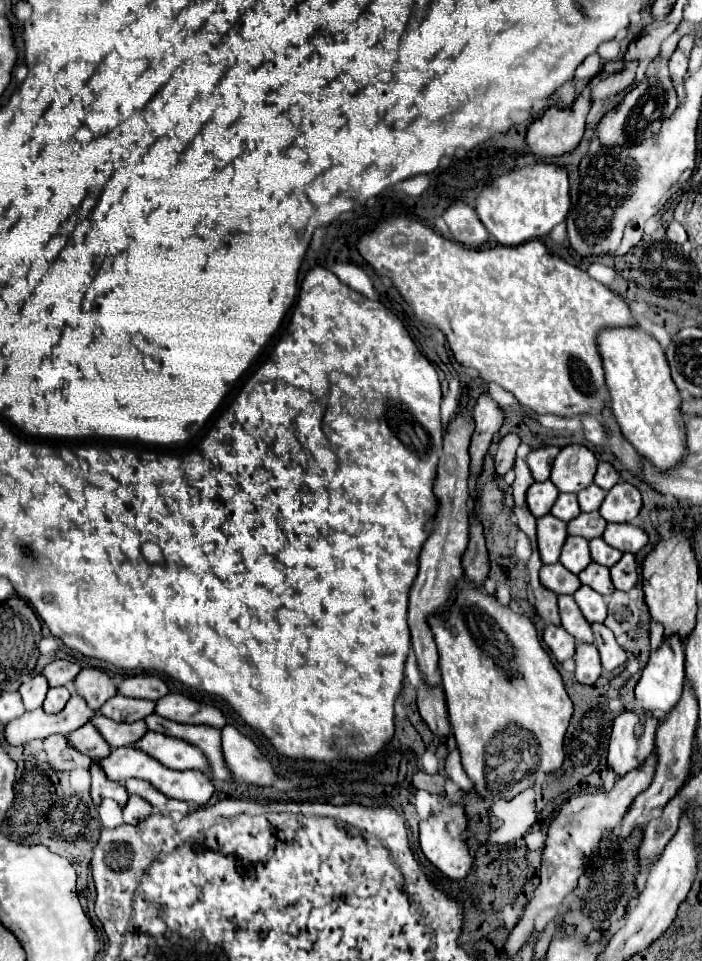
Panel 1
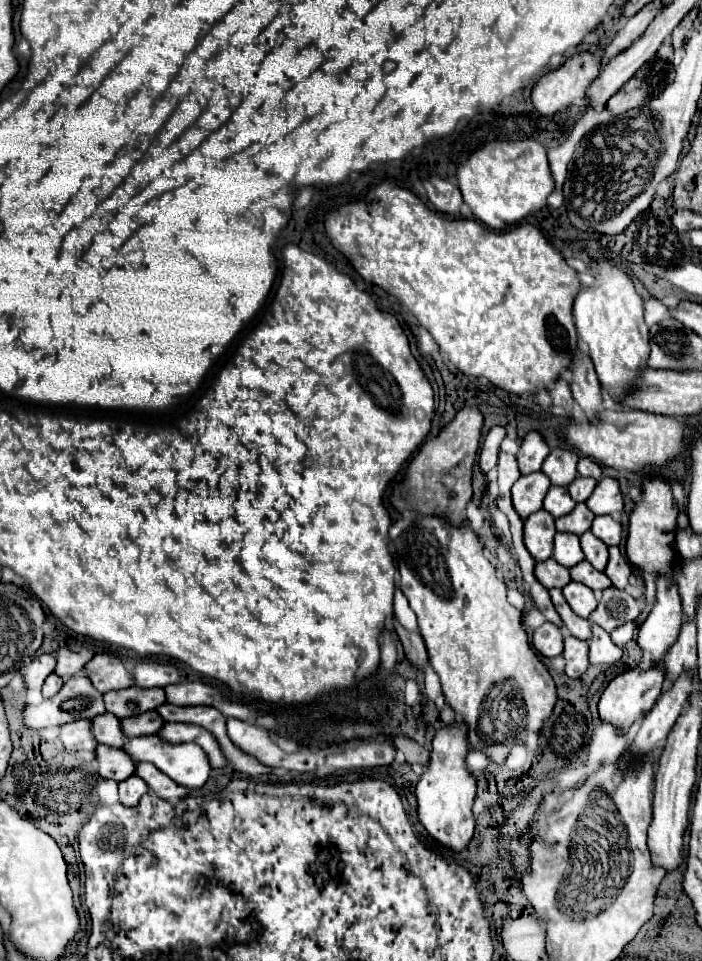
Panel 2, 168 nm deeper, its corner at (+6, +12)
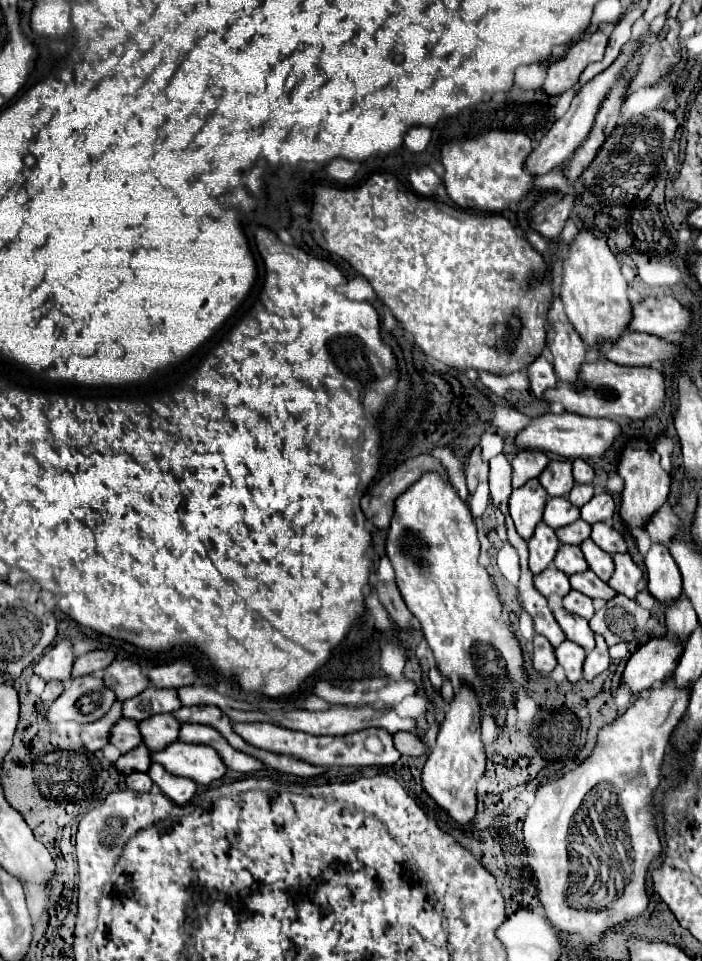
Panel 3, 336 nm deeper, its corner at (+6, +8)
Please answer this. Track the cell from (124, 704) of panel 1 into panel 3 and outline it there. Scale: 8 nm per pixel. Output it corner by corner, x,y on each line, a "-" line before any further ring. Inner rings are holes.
153,686
121,702
123,718
131,718
137,722
149,716
161,714
161,712
173,712
177,708
181,708
181,702
177,700
177,690
171,690
171,688
163,690
163,688
153,688

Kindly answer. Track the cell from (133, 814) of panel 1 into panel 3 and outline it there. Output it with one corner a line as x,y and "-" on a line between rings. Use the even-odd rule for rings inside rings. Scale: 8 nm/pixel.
133,772
133,774
125,776
125,784
127,784
129,790
133,790
133,792
137,792
137,794
145,794
145,792
149,792
151,786
153,786
153,782
149,780
149,776
143,774
143,772

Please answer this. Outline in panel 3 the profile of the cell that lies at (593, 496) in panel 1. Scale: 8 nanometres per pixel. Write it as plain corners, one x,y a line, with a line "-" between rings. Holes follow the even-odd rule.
575,484
573,490
569,492
569,500
575,504
575,506
583,506
585,502
589,502
593,496
593,486
591,484

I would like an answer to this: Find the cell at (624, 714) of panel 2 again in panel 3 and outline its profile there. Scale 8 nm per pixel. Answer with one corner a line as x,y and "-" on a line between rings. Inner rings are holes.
651,638
627,662
623,684
631,694
639,694
671,680
683,648
669,644
665,638

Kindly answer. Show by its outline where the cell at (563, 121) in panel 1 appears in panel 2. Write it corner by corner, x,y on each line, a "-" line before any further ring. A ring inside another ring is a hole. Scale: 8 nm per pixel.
581,52
581,54
575,54
571,58
565,60
565,64
557,70
551,70
547,74
543,74
537,84
533,86
533,92
531,92
531,100
533,100
533,106
539,114
543,116
551,116
559,110
565,110
573,100
577,98
585,98
585,90
587,86
599,76
601,72
601,58
591,54
591,52

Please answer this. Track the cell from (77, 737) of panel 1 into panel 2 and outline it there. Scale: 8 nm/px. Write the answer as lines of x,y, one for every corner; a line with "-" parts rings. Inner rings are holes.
109,712
93,718
93,736
99,744
121,748
125,744
125,734
121,732
121,720

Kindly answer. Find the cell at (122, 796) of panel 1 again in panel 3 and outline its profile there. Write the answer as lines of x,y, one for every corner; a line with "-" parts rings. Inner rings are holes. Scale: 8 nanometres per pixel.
145,746
133,748
131,752
119,756
119,760
115,762
115,768
121,774
131,774
131,772
147,772
149,770
149,750

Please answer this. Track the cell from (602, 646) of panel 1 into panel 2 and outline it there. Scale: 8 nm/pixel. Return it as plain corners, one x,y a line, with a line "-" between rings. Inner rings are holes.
593,624
593,636
589,640
589,662
595,664
615,664
621,658
621,648
611,642
609,632

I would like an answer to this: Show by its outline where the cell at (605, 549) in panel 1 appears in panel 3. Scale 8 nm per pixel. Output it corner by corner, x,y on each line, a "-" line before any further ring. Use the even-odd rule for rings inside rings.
587,538
583,544
581,544
581,550
583,550
583,556
589,564
589,568
601,578
601,580
609,580
611,574
613,574
613,556
603,552
591,538

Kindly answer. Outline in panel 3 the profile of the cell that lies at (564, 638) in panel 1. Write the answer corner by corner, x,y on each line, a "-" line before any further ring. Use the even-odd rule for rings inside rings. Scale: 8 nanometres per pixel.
537,634
533,640
533,666
535,666
535,670
545,672
545,674
549,674
557,666
555,648
541,634

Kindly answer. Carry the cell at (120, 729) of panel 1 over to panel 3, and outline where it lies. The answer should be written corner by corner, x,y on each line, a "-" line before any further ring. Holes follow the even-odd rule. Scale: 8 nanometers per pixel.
157,714
157,716
151,716
149,720
141,720
137,728
141,732
143,744
149,750
157,750
177,740
179,726
181,724
177,724
177,720
173,720
171,714

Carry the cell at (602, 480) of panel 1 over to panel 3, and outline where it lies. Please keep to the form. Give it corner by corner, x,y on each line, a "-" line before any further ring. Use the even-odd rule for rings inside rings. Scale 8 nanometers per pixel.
577,458
577,460
573,460
573,476
575,476
575,482
579,482
579,484
591,484
595,472
585,460

